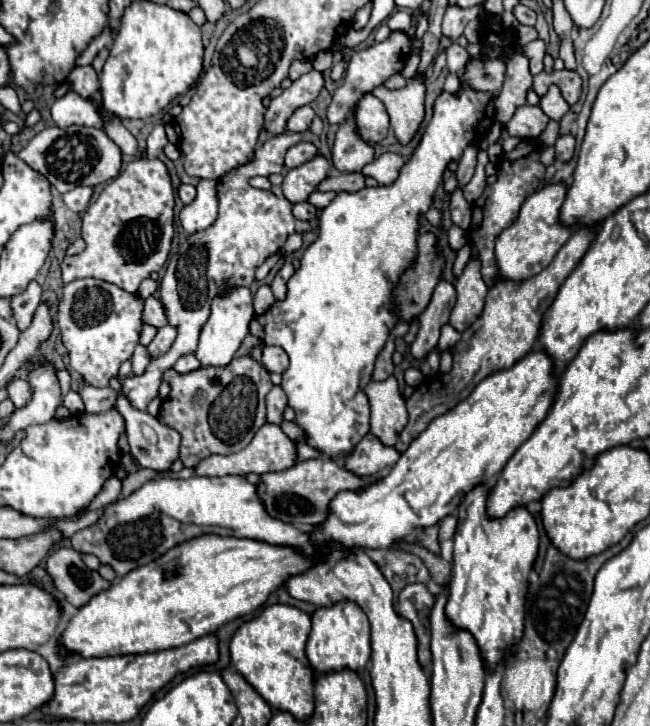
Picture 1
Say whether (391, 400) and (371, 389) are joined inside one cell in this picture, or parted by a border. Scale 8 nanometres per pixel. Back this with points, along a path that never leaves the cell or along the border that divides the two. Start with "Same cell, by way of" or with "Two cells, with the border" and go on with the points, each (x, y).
Same cell, by way of (381, 395)

